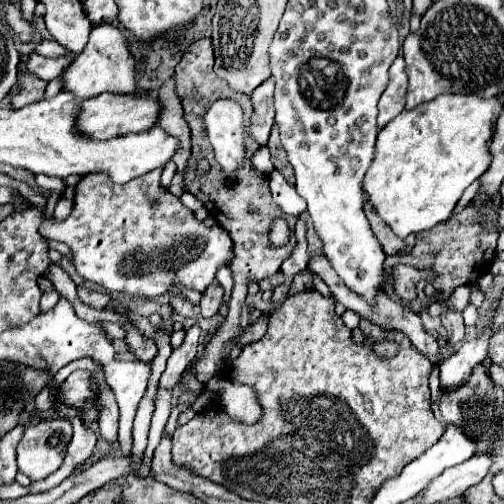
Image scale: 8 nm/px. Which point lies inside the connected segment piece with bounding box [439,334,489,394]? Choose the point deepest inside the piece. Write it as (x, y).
(455, 371)

